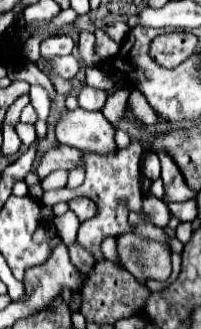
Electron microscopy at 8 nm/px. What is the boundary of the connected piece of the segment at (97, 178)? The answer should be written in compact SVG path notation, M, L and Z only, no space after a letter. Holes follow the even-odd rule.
M130 136L130 146L124 150L116 150L114 154L94 154L94 152L84 152L84 168L86 168L86 180L78 188L58 188L58 190L48 190L42 196L44 204L56 204L66 198L78 198L86 196L98 204L98 214L89 220L82 222L78 242L96 252L96 260L102 260L100 252L100 242L106 236L122 236L124 232L130 232L128 224L128 212L140 212L142 208L142 188L140 188L140 166L142 166L142 156L144 150L136 138ZM136 174L136 176L134 176Z

